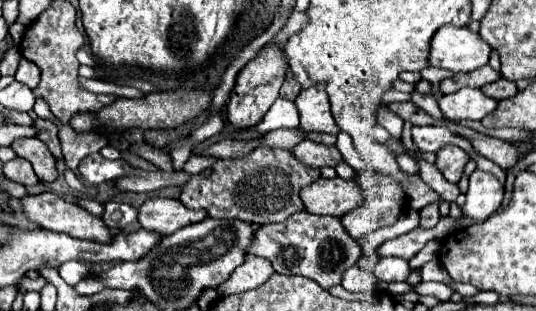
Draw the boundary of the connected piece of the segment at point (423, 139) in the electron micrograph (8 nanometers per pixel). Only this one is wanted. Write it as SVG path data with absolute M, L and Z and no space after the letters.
M440 125L440 127L412 127L412 139L420 151L434 151L436 153L444 145L458 145L464 151L472 149L472 145L468 145L466 139L450 133L450 129L444 125Z

